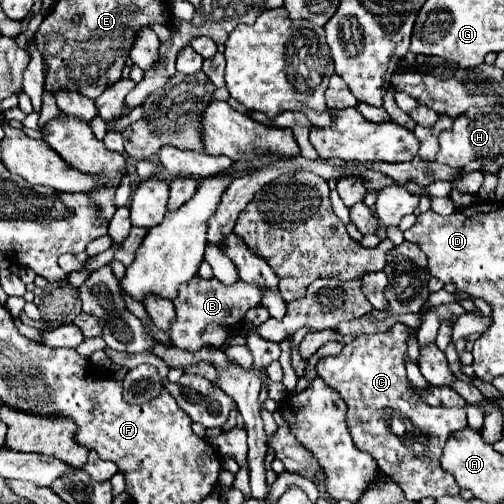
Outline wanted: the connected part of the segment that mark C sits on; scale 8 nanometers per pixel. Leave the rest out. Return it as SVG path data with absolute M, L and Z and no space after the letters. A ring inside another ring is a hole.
M395 324L383 334L359 336L345 344L335 356L317 362L317 374L333 386L347 402L347 422L353 442L369 452L377 466L391 474L409 500L439 498L459 494L459 486L451 474L441 470L441 454L453 430L467 426L463 408L429 406L411 388L405 372L409 326Z

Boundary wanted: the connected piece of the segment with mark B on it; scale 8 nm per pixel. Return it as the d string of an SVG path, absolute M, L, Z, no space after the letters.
M195 276L189 282L181 284L177 298L173 300L177 320L173 322L171 342L183 350L197 350L203 344L221 348L223 342L245 322L245 314L251 308L261 306L261 296L265 290L257 284L249 284L245 280L235 282L233 286L225 286L217 278L201 278Z

